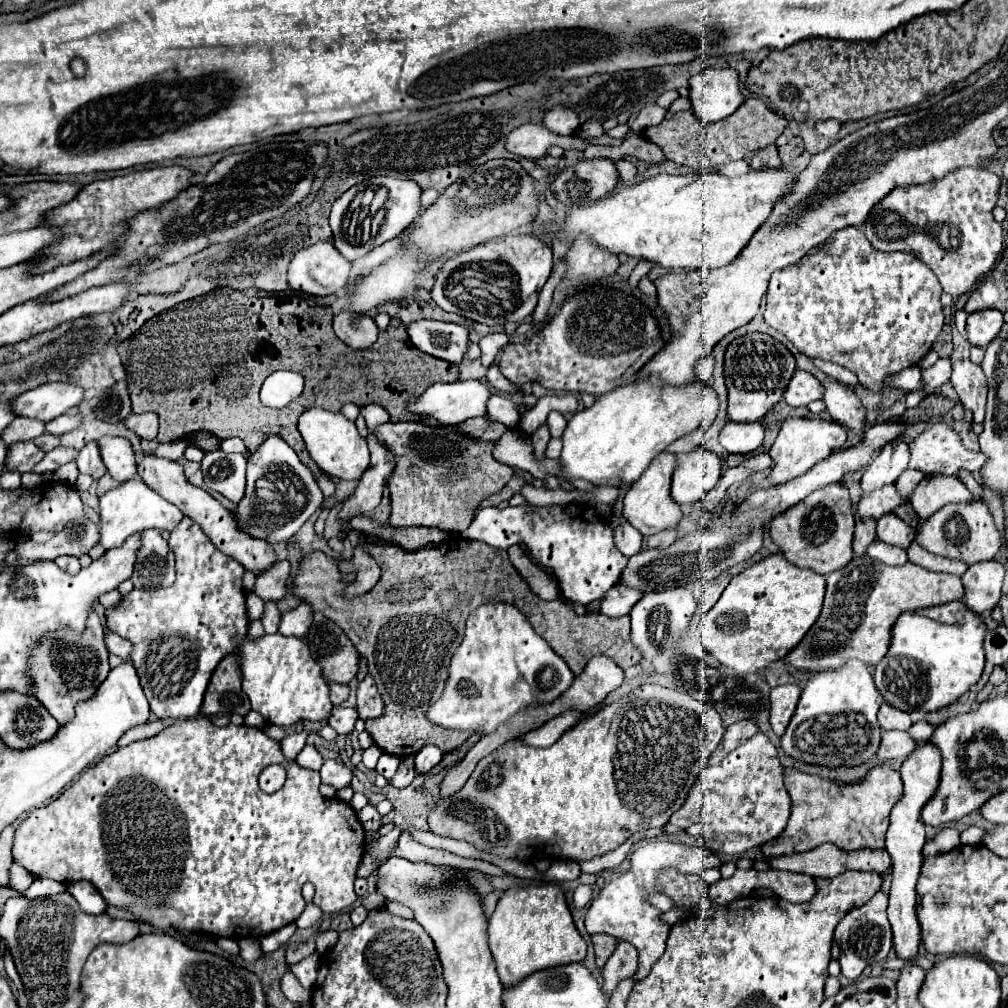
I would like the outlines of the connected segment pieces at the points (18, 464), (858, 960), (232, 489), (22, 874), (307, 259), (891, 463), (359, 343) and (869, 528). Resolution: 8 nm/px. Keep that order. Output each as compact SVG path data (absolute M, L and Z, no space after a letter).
M15 442L7 450L7 470L19 474L29 472L43 456L45 452L37 448L33 442Z
M877 892L867 904L851 910L835 928L835 942L841 948L839 964L841 964L841 974L849 980L857 980L861 972L871 964L871 962L881 962L887 958L891 946L893 946L893 936L891 936L891 924L887 920L887 894Z
M207 452L201 462L203 480L211 490L221 492L231 502L239 502L245 496L245 466L245 454Z
M13 864L13 868L11 868L11 888L21 892L21 890L27 890L31 886L31 882L33 882L33 876L25 868L21 868L19 864Z
M317 242L295 254L289 264L287 282L293 290L313 296L337 294L347 286L351 264L331 242Z
M901 438L885 444L881 454L871 460L871 464L865 468L865 474L861 476L861 494L869 494L881 486L895 484L903 470L907 470L907 462L909 448Z
M339 312L333 320L333 330L337 338L351 348L369 348L375 344L379 334L379 328L371 316L355 316L353 312Z
M861 520L855 526L855 538L853 538L853 552L855 554L865 554L867 546L875 540L875 522L871 520Z

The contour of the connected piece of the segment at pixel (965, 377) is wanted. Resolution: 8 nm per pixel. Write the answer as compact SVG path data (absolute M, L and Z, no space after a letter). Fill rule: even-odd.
M969 358L959 360L959 364L953 364L953 386L959 394L961 406L973 414L973 424L983 422L987 402L987 380L983 368Z

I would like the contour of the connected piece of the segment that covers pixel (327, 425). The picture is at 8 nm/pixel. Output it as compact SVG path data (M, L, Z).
M309 408L299 416L297 428L305 440L305 446L315 460L315 464L329 474L331 478L339 480L359 480L363 472L369 468L369 450L367 440L359 436L355 424L347 420L341 412L329 412L319 408Z

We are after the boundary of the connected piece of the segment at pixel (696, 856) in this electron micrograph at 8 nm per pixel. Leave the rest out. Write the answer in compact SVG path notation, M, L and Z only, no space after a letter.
M663 840L645 842L643 846L637 846L637 850L631 854L631 868L623 876L609 882L599 892L599 896L591 902L587 918L585 918L587 932L589 934L609 934L623 942L633 944L639 952L639 966L637 966L637 972L631 976L631 980L633 982L645 980L645 976L651 970L651 966L655 964L655 960L663 954L665 942L669 936L669 926L659 922L661 912L647 902L647 894L659 892L655 886L659 870L663 870L667 866L675 866L677 870L689 874L689 872L703 872L707 868L717 868L717 864L721 864L719 854L715 854L707 848L691 848L685 844L663 842Z

